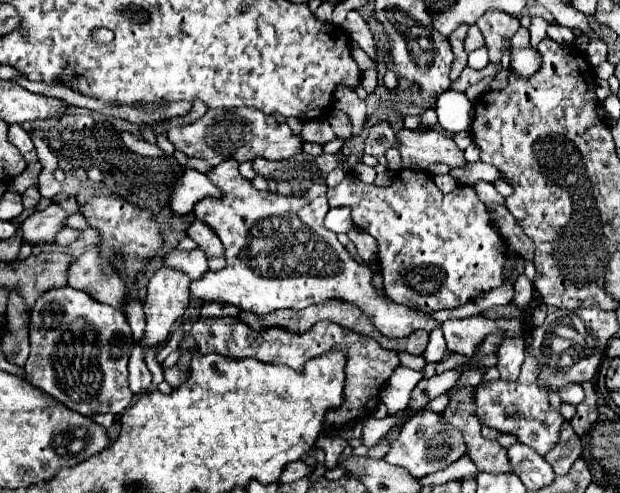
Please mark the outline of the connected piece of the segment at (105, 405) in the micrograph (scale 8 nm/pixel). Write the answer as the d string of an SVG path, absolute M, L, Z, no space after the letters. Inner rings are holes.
M70 286L52 288L46 294L42 294L34 306L32 322L30 322L30 358L24 364L26 380L68 406L70 410L76 410L84 416L94 414L122 414L134 394L128 388L128 358L132 352L132 330L126 320L126 314L118 308L100 304L92 300L82 290L74 290Z

